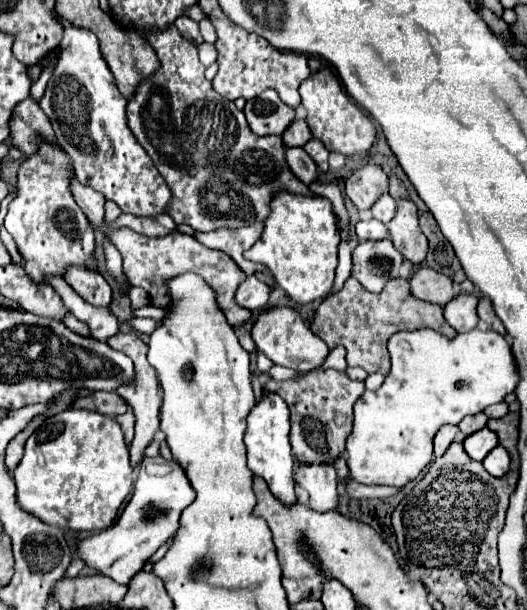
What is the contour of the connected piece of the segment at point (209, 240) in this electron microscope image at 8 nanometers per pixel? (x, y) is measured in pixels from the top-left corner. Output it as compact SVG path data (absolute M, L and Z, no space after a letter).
M252 224L252 226L244 226L236 230L220 228L212 232L194 232L194 238L206 248L214 248L214 250L228 254L248 276L254 276L258 272L264 272L266 266L246 260L244 252L254 246L260 234L262 234L262 224Z

